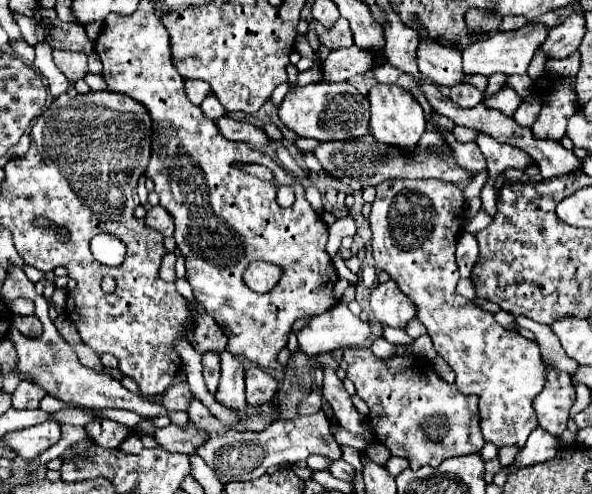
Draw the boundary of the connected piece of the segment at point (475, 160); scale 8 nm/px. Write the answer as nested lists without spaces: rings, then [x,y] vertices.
[[[443,133],[443,137],[445,137],[445,141],[451,145],[453,155],[455,155],[455,159],[459,159],[457,163],[459,163],[461,167],[465,167],[465,169],[469,167],[473,173],[485,169],[483,153],[479,151],[479,147],[477,147],[475,143],[457,143],[451,133]]]

